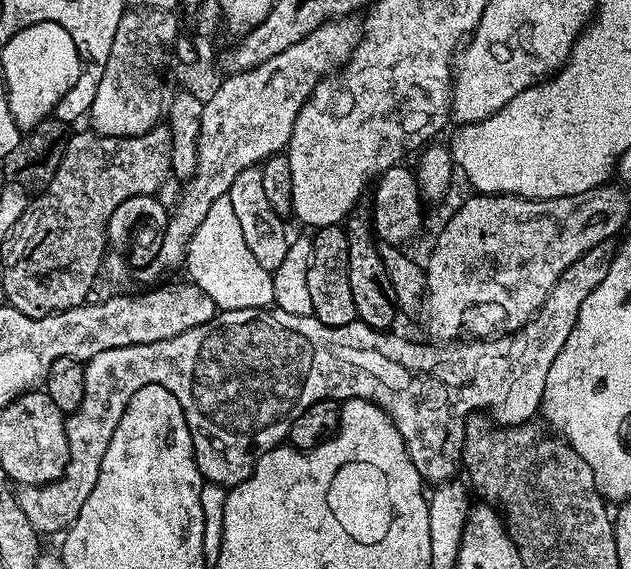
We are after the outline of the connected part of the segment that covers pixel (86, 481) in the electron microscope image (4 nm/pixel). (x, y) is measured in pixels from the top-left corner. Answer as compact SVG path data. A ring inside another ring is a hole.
M614 240L592 246L592 250L572 262L556 286L552 286L538 320L517 339L497 343L471 344L467 348L447 351L417 348L411 347L405 335L393 336L393 331L373 328L357 318L348 326L333 328L324 326L324 322L314 316L288 314L279 308L267 307L219 311L206 324L164 341L104 350L85 361L84 398L78 409L66 416L70 457L65 476L45 486L19 487L16 495L20 510L28 514L28 522L32 522L39 534L65 533L80 514L80 506L88 502L96 478L100 478L100 462L106 443L112 438L132 394L136 394L138 388L148 388L152 384L164 386L164 390L176 394L176 402L180 402L180 410L184 410L186 425L192 434L194 461L203 481L221 484L227 490L247 480L259 458L289 437L293 420L300 418L308 406L321 400L371 400L388 413L396 430L400 430L400 438L404 438L408 454L423 481L430 483L431 480L434 486L453 481L457 472L459 475L462 448L466 445L467 416L487 412L491 420L509 426L525 424L539 415L548 370L552 370L556 354L564 350L564 342L568 342L568 334L572 334L572 326L576 326L584 298L604 282L604 274L608 274L615 251Z

